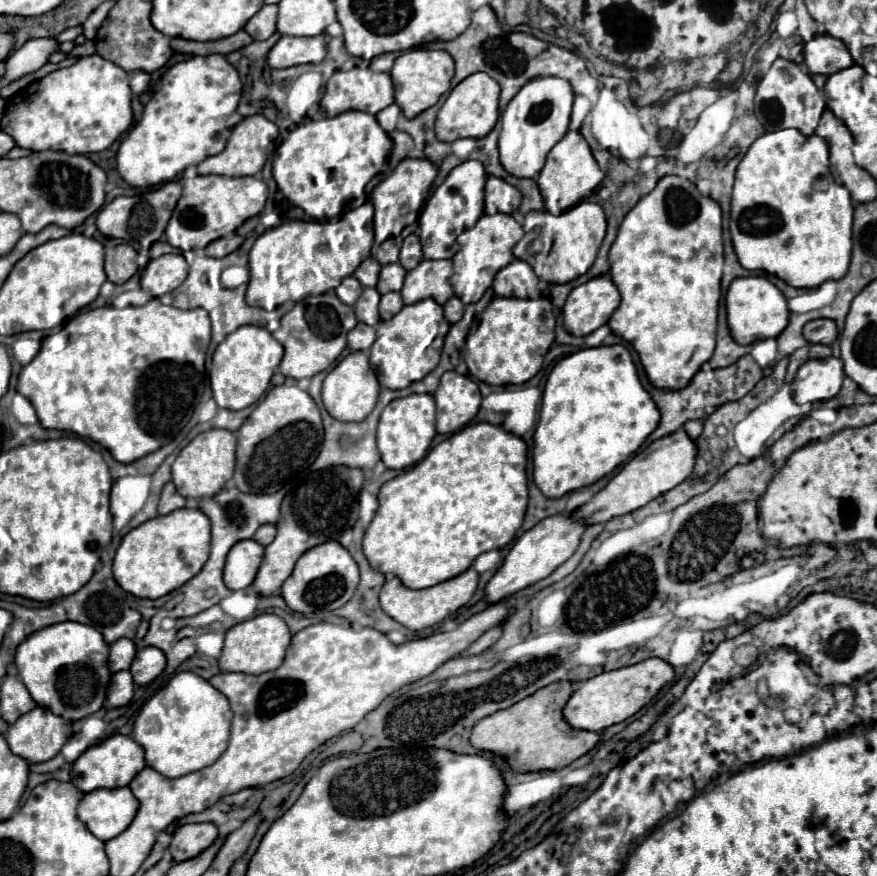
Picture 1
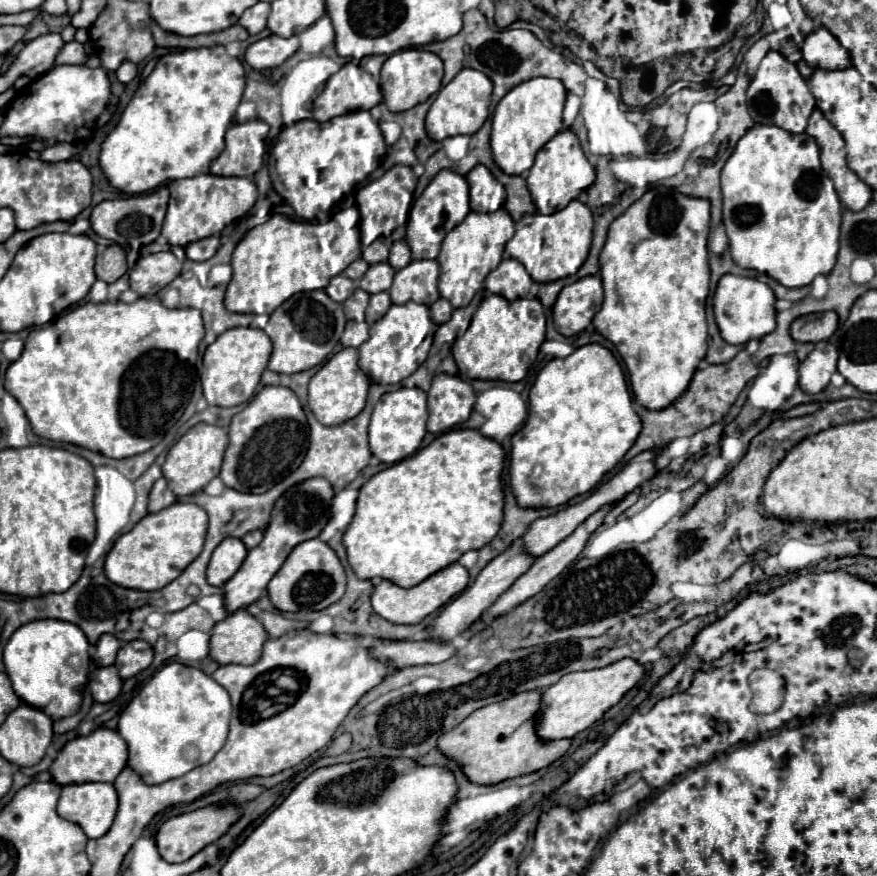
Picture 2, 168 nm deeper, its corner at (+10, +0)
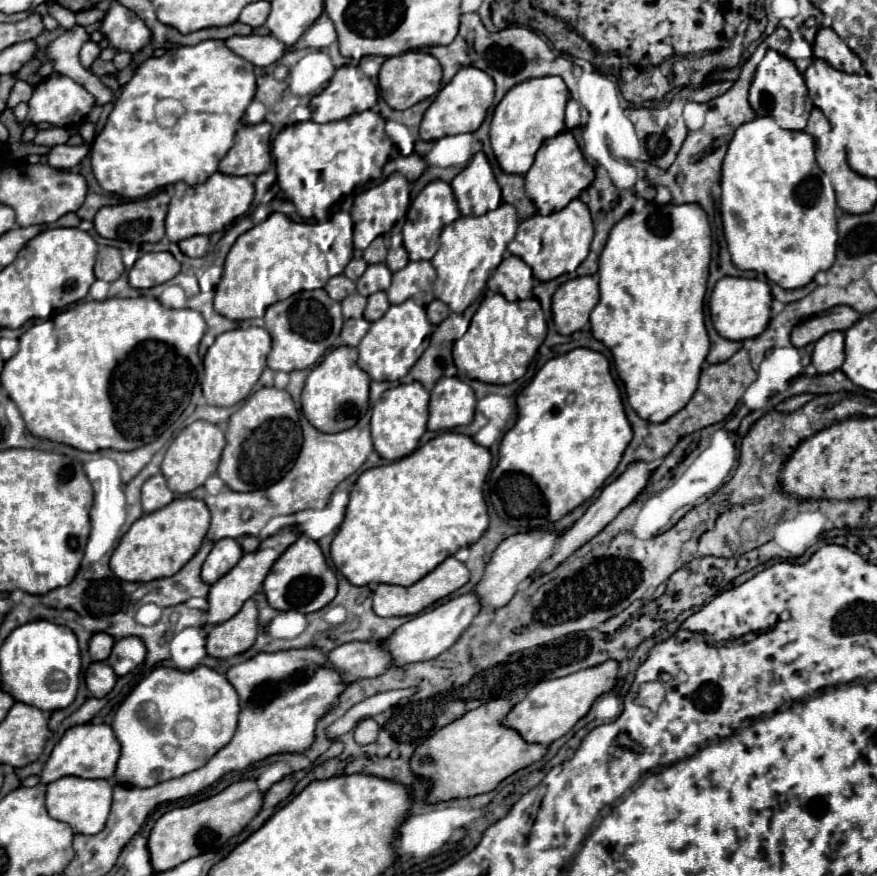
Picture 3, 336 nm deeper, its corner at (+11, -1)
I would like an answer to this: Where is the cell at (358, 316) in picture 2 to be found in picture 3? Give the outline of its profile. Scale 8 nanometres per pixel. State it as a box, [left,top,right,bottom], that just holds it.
[342,293,366,319]

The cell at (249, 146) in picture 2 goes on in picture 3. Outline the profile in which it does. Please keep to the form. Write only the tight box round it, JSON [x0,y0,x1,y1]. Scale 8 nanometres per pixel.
[220,123,270,175]

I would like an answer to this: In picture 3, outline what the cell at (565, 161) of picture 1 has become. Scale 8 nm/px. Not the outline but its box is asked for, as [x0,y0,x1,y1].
[524,131,594,215]

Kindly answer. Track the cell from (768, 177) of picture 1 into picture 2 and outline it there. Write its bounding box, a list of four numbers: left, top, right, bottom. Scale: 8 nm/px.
[721,124,841,288]

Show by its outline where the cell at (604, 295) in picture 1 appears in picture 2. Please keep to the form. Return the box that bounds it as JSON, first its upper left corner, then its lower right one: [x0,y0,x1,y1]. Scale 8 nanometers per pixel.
[553,276,603,336]

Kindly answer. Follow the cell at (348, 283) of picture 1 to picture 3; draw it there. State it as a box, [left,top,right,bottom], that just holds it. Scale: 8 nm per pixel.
[326,275,356,301]

